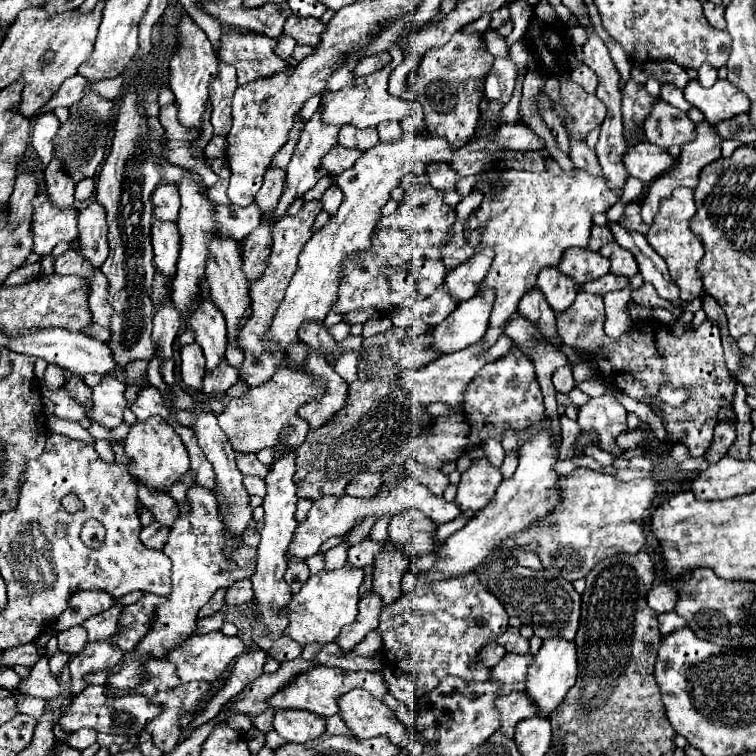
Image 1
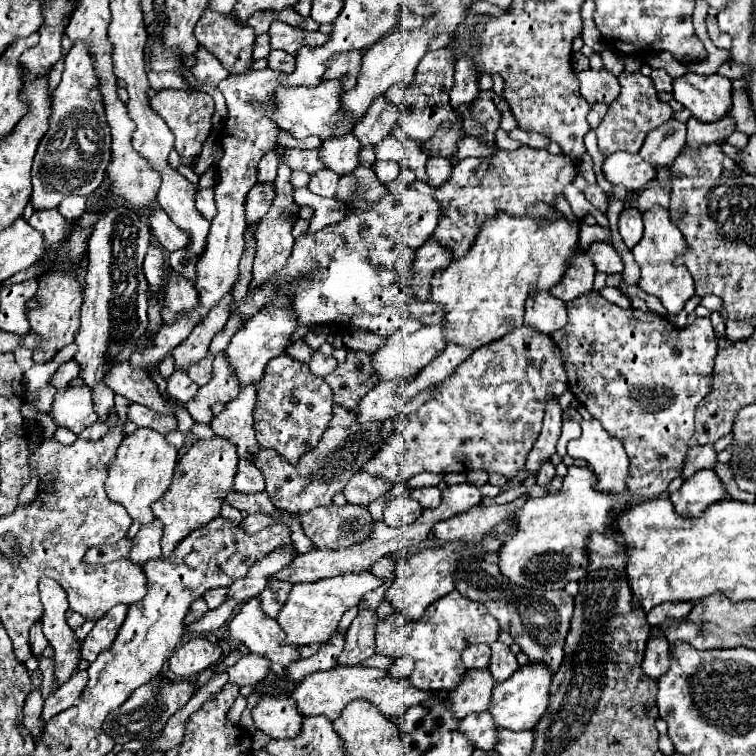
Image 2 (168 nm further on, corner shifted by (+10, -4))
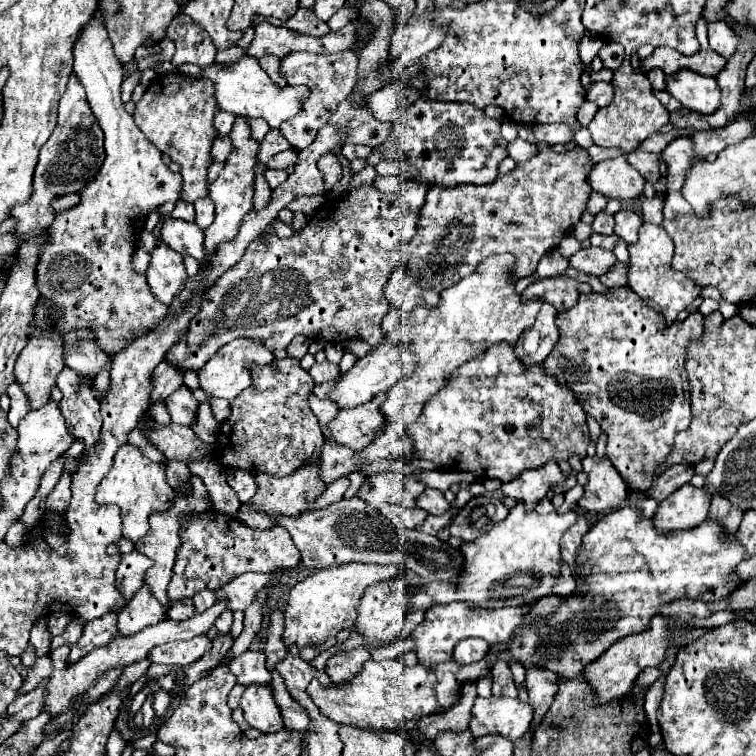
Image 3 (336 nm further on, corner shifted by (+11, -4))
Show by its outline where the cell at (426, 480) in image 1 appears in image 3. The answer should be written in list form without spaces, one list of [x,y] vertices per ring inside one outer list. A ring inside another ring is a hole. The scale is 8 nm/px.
[[[426,489],[420,497],[418,497],[418,507],[428,511],[430,515],[442,515],[442,513],[448,513],[450,511],[450,503],[444,499],[444,493],[442,491],[436,491],[436,489]]]

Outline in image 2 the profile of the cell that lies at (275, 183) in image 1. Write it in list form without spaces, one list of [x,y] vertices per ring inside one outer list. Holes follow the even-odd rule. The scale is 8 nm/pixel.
[[[269,151],[263,155],[259,161],[259,173],[257,173],[257,183],[273,183],[277,177],[277,155],[275,151]]]

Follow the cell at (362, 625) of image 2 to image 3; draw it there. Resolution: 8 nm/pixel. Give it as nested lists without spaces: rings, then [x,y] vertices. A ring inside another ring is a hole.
[[[356,647],[350,653],[338,653],[326,661],[326,673],[332,685],[342,685],[352,681],[360,671],[364,661],[370,659],[370,651],[366,647]]]

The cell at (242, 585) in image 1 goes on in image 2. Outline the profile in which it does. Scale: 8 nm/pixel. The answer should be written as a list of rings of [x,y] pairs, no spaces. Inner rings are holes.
[[[221,587],[221,589],[211,589],[211,591],[205,591],[203,599],[207,601],[209,609],[215,609],[215,607],[219,607],[221,603],[225,603],[225,595],[227,595],[227,591],[229,591],[229,589],[225,589],[225,587]]]

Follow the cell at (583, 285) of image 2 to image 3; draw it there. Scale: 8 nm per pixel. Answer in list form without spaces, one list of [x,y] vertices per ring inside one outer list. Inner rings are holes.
[[[566,277],[538,279],[524,289],[522,299],[542,299],[544,303],[550,303],[558,313],[564,313],[576,305],[578,299],[576,285],[578,281]]]

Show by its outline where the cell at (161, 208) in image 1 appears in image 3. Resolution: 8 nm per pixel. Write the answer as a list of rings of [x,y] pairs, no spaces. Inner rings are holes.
[[[166,219],[162,225],[162,241],[174,251],[194,257],[198,263],[204,259],[204,231],[196,223]]]

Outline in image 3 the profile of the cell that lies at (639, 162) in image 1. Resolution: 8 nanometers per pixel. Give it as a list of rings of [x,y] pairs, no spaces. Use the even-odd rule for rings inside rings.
[[[616,157],[598,163],[588,175],[588,183],[594,193],[604,195],[608,201],[628,201],[642,195],[644,177],[628,165],[626,157]]]

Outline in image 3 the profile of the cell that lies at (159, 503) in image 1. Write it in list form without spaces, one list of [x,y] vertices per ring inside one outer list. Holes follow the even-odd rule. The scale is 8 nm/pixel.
[[[138,551],[122,555],[122,561],[116,569],[116,587],[124,591],[124,599],[132,599],[136,591],[144,585],[144,571],[152,567],[152,561]]]

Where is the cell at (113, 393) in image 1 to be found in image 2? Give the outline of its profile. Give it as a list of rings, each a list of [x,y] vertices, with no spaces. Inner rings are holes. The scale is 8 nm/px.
[[[83,385],[55,393],[51,415],[57,427],[67,427],[73,433],[81,433],[97,421],[97,411],[93,407],[93,389]]]

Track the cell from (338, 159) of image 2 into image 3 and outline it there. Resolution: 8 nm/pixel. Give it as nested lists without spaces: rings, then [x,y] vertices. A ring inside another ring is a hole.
[[[328,153],[328,155],[322,155],[316,165],[324,175],[324,189],[330,191],[334,187],[334,183],[338,183],[342,179],[342,167],[340,167],[338,159],[332,153]]]

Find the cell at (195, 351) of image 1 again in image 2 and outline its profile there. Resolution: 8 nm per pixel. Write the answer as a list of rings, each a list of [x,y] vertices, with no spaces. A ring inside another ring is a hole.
[[[177,369],[169,379],[167,379],[167,395],[179,403],[187,403],[189,399],[195,397],[197,385],[187,377],[185,371]]]

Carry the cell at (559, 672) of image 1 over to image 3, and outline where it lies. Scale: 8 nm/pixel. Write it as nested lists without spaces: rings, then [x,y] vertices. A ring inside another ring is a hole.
[[[476,697],[472,707],[472,719],[468,731],[474,737],[488,733],[504,735],[508,739],[520,739],[532,721],[532,707],[520,699],[502,699],[502,697]]]

